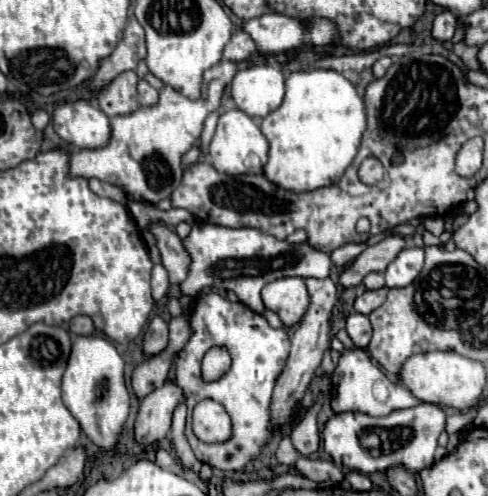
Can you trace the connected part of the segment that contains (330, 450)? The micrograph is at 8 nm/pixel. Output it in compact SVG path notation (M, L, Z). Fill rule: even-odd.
M418 403L416 407L394 411L386 417L370 417L366 413L336 413L330 417L322 431L324 451L342 467L360 471L360 473L376 473L386 471L394 465L404 465L408 471L418 473L424 467L434 463L434 451L438 445L438 435L446 427L446 413L440 405L434 403ZM378 429L378 431L376 431ZM360 433L378 433L382 439L380 449L366 449L360 441Z

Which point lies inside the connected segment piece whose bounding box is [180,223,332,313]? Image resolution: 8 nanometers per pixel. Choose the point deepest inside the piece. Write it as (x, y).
(244, 260)

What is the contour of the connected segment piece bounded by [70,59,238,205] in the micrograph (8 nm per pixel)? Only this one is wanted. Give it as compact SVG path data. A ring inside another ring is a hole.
M222 59L218 65L210 67L204 71L202 77L202 93L196 101L184 97L182 93L178 93L172 87L164 87L160 91L160 101L152 107L140 107L130 115L120 115L120 117L112 117L112 139L106 147L102 149L82 149L82 151L72 151L70 153L70 175L82 175L86 179L100 179L100 181L108 181L108 183L124 183L124 187L128 187L128 195L132 195L134 201L146 201L150 205L156 205L160 199L166 199L172 195L172 191L180 185L182 179L182 165L180 165L180 157L198 143L200 133L204 129L204 121L206 117L216 111L220 107L224 89L228 87L228 83L232 81L232 77L238 71L238 63L226 61Z

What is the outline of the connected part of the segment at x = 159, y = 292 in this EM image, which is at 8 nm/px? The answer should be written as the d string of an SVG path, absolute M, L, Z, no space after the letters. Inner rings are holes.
M156 267L154 269L150 285L152 285L152 297L154 297L154 301L160 301L168 293L170 283L168 283L168 273L166 273L164 267Z

